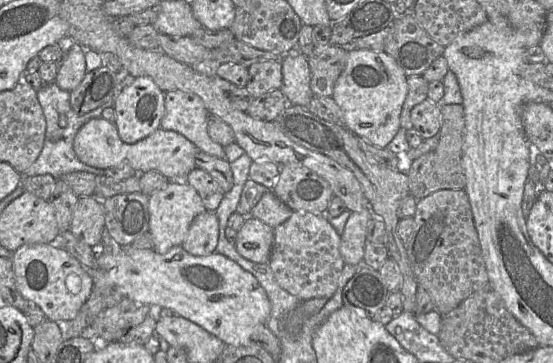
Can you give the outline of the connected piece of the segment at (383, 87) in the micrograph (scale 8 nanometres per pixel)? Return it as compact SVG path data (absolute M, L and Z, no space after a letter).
M348 51L346 64L335 82L332 98L340 109L341 124L370 144L386 148L400 129L400 113L407 95L407 77L396 61L384 51Z

